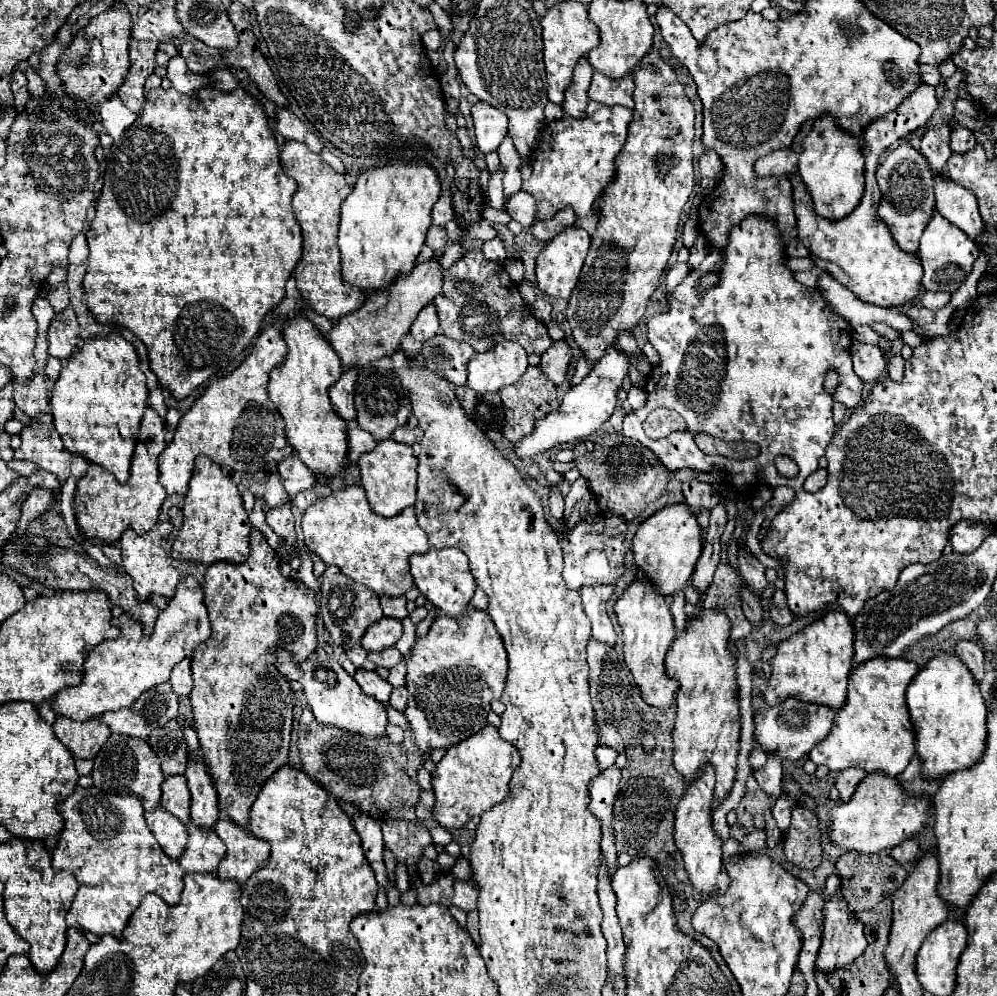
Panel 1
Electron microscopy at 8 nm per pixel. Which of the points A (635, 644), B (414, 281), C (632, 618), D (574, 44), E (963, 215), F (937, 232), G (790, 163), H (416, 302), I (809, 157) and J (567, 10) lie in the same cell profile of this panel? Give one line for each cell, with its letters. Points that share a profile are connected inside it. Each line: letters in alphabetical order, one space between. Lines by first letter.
A C
B H
D J
E
F
G
I

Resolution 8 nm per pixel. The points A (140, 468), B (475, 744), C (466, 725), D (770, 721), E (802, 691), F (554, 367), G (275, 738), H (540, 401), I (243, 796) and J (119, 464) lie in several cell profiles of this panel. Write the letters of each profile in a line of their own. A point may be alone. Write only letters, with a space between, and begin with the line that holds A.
A
B
C
D
E
F
G I
H
J

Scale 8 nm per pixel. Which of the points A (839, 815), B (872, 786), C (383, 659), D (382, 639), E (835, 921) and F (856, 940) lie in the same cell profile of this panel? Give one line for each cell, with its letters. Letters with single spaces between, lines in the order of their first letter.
A B
C
D
E F

